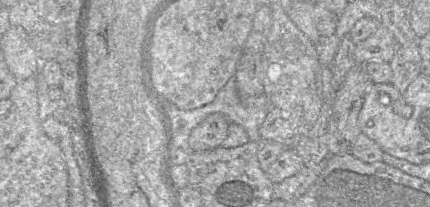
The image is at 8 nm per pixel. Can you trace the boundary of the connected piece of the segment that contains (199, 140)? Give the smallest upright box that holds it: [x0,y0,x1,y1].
[189,113,230,152]

